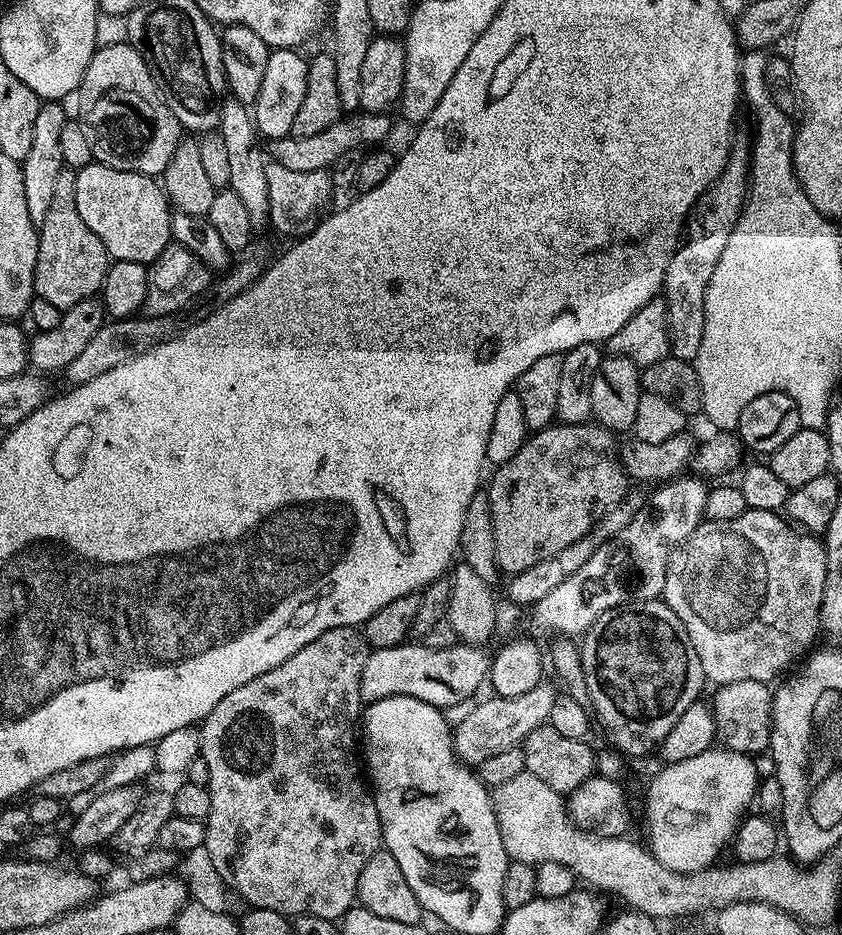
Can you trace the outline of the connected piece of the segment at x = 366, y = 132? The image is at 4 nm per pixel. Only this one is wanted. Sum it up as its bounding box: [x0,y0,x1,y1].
[268,110,392,173]

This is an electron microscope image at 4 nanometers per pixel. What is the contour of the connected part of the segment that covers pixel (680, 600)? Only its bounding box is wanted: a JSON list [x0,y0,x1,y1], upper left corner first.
[662,508,826,686]

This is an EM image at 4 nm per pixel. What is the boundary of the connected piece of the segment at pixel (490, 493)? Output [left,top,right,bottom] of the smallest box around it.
[486,422,630,574]

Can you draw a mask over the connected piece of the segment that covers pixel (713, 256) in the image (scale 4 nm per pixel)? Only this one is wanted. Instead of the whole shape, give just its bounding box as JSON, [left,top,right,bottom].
[662,139,750,361]

